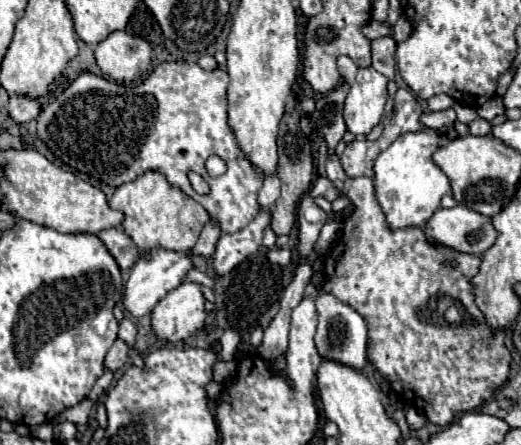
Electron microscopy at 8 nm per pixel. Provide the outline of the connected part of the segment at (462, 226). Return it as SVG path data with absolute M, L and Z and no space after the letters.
M468 206L440 208L424 228L430 242L450 246L458 252L484 254L498 238L492 218L470 210Z

